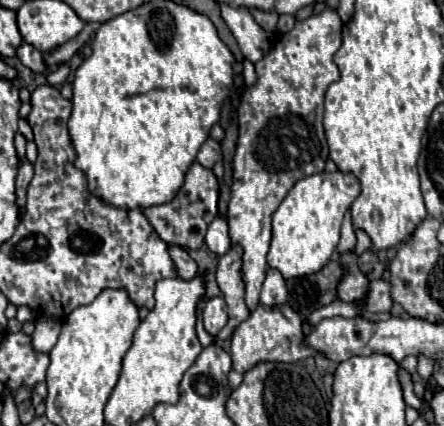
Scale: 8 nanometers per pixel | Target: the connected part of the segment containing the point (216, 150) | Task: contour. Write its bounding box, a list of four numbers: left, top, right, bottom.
[197,138,221,170]

